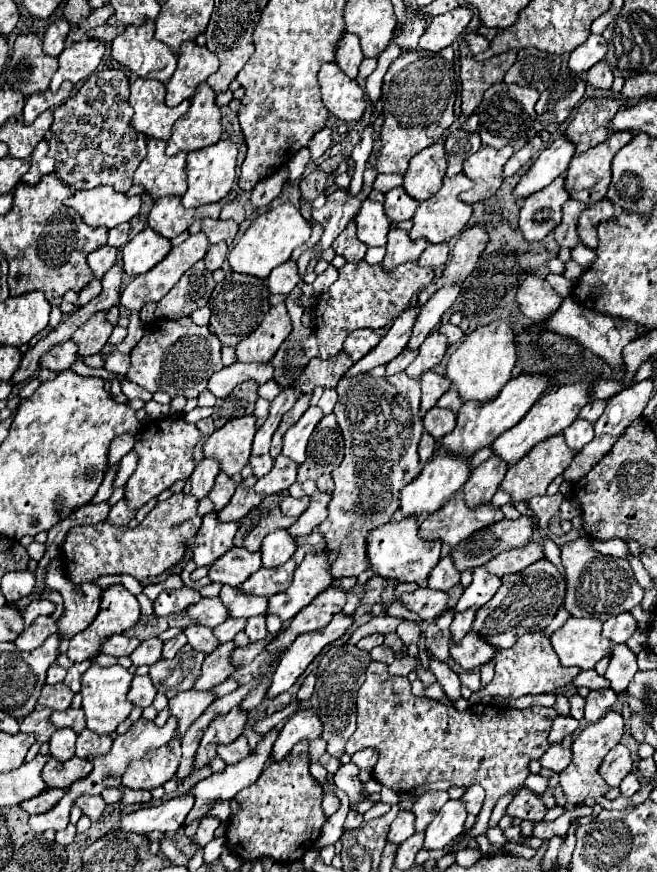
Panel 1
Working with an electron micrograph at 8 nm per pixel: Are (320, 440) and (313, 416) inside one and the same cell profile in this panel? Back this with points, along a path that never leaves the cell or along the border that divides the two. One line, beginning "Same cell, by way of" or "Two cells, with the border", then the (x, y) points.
Two cells, with the border (298, 465), (302, 465), (306, 461), (306, 450), (310, 436), (313, 434), (313, 431), (316, 429), (316, 426), (322, 421), (322, 418), (324, 416)

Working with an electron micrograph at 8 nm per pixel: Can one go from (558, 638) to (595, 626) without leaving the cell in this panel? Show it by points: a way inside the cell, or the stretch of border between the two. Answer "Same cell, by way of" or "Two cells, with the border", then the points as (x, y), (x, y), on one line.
Same cell, by way of (577, 644)

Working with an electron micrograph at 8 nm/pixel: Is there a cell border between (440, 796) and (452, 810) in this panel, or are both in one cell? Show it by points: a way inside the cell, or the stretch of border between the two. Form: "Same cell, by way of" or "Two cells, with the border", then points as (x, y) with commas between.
Two cells, with the border (424, 833), (429, 823), (435, 819), (436, 814), (441, 810), (441, 807), (450, 799)

